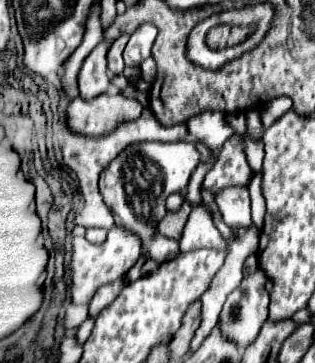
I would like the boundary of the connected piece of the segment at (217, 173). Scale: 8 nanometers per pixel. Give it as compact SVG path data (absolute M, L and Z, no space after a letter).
M236 136L224 144L224 148L220 150L218 160L214 162L212 170L206 174L202 188L208 188L214 192L214 190L220 190L220 188L232 186L232 184L248 186L252 170L250 170L248 160L242 152L240 138L242 136Z

